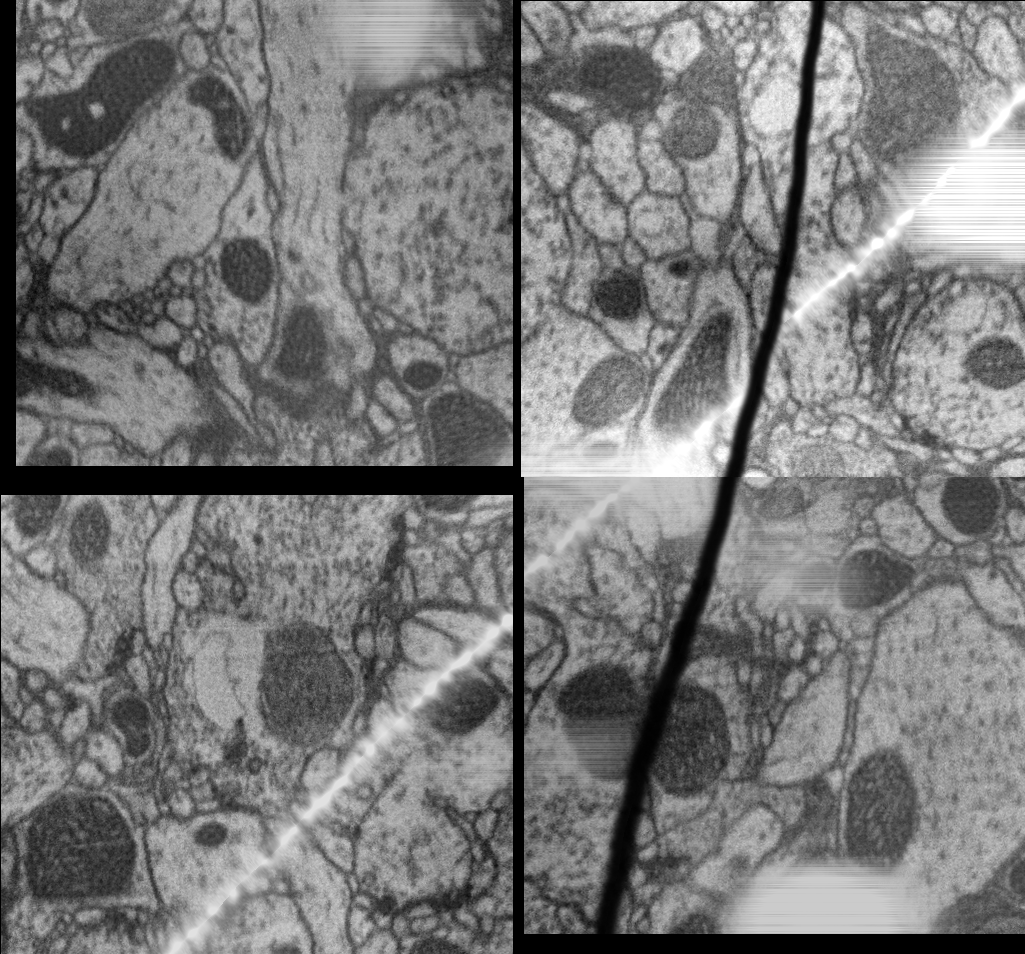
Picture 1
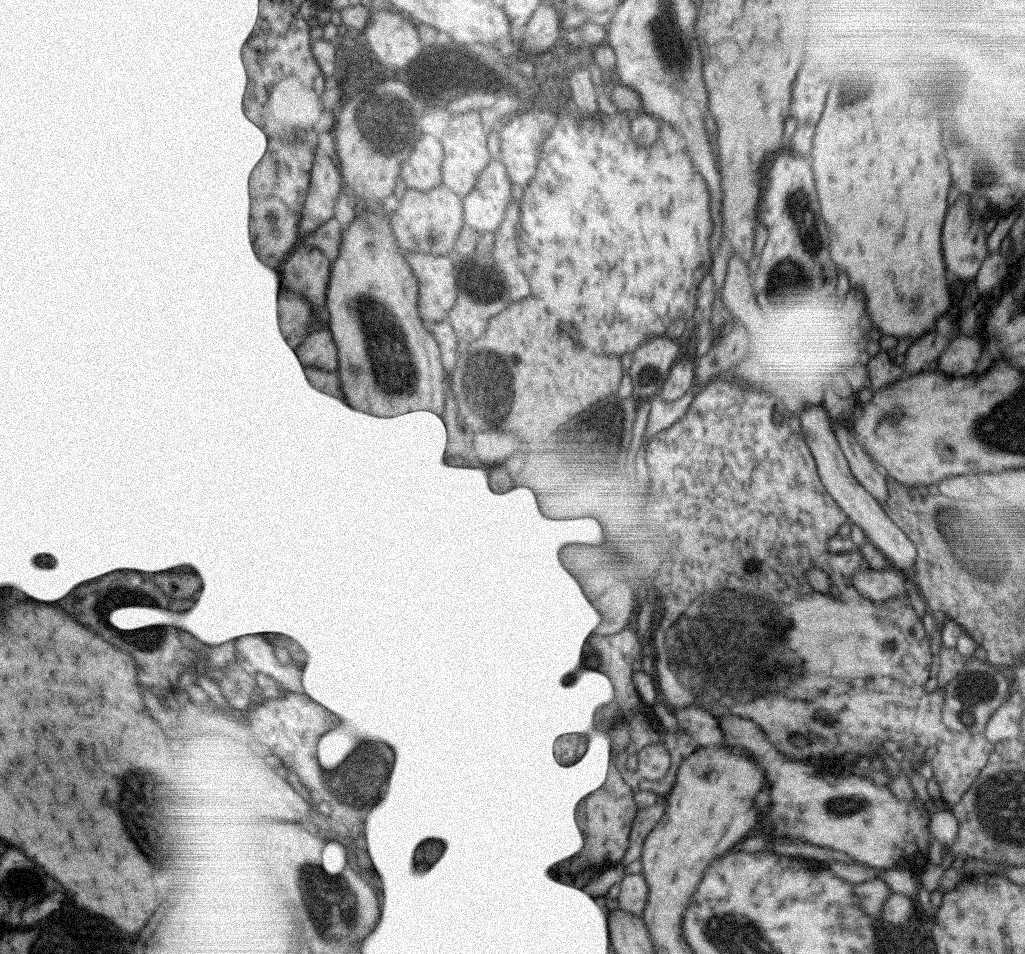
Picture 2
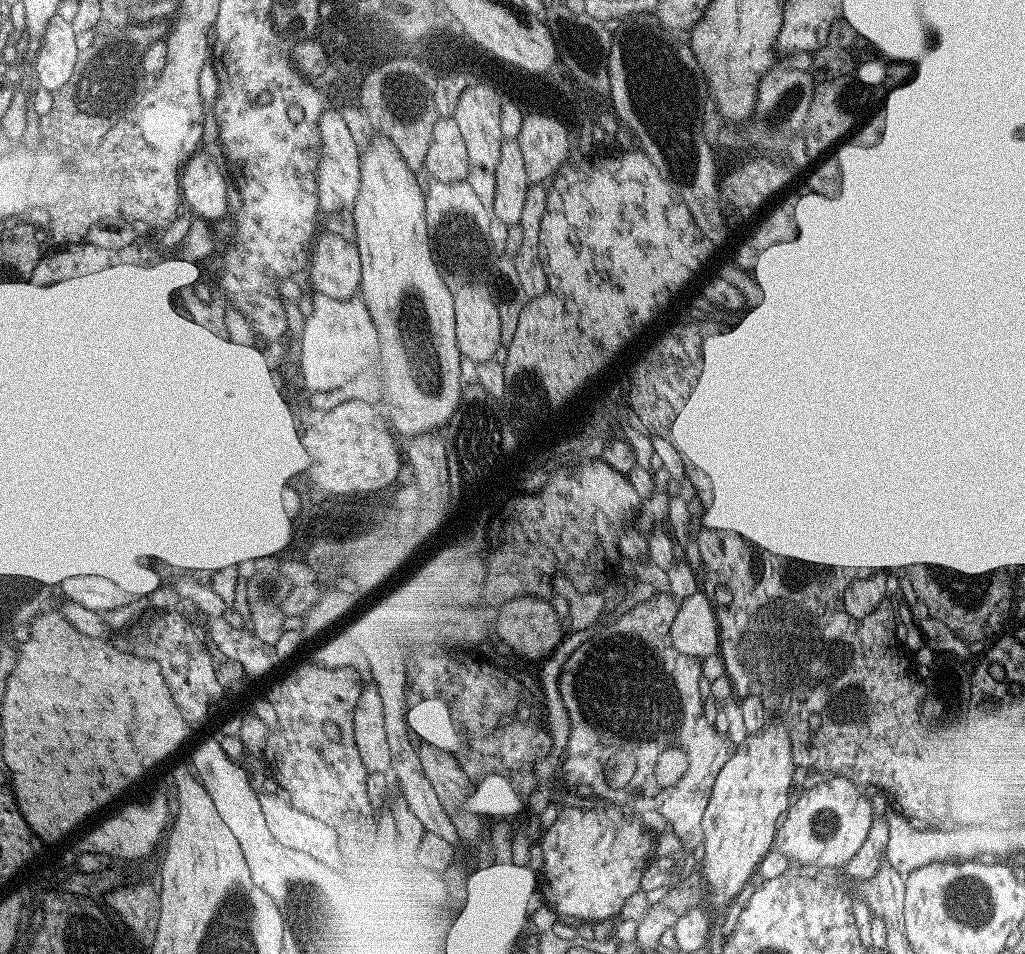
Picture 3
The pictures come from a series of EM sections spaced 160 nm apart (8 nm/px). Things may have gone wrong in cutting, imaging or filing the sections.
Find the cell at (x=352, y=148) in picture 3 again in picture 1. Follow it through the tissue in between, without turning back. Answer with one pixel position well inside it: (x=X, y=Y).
(x=753, y=210)

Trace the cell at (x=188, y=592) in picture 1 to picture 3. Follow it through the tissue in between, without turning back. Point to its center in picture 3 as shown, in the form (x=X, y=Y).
(x=861, y=599)

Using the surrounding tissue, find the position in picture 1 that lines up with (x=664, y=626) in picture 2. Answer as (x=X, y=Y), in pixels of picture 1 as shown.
(x=347, y=664)

